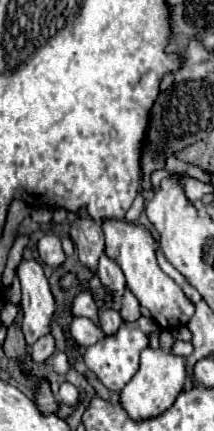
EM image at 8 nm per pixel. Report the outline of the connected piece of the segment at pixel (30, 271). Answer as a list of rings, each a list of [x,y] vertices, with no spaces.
[[[23,260],[16,270],[21,280],[21,308],[23,308],[23,334],[27,344],[51,334],[51,320],[55,314],[55,300],[43,268],[35,260]]]

